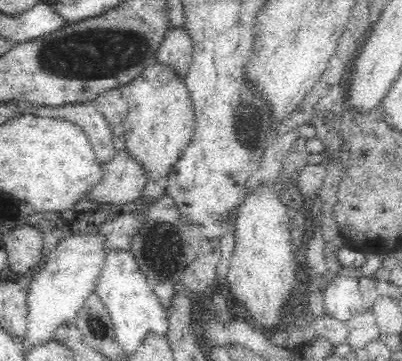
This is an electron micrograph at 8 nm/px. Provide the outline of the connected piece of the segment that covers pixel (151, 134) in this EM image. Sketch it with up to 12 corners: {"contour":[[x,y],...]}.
{"contour":[[156,63],[119,90],[125,150],[163,183],[194,135],[194,106]]}

